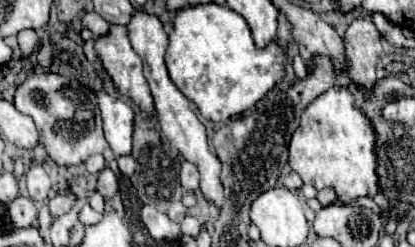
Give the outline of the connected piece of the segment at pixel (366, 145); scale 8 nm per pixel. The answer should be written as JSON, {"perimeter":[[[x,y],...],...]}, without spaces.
{"perimeter":[[[334,85],[302,111],[300,127],[292,135],[288,165],[304,183],[314,185],[318,191],[334,187],[344,203],[358,197],[374,197],[380,191],[376,139],[378,133],[366,113],[354,103],[352,91],[344,85]]]}

